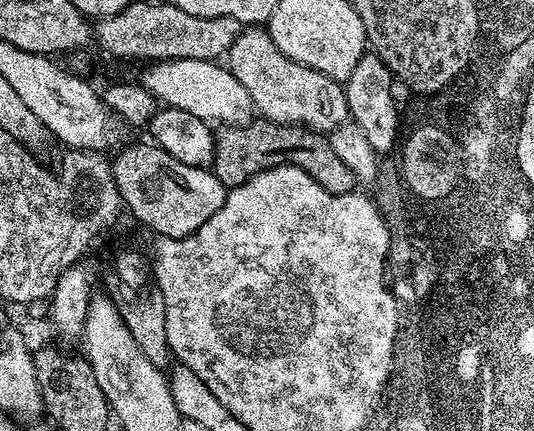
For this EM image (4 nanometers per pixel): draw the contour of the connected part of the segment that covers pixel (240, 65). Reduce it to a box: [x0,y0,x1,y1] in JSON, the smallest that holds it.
[226,25,349,133]

